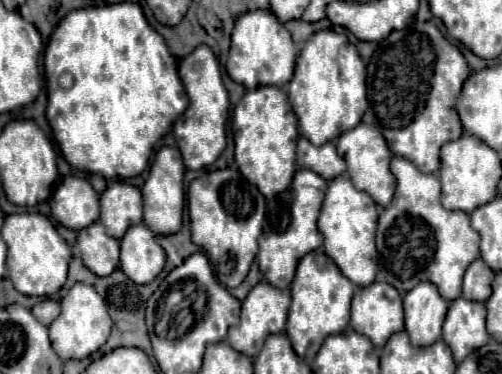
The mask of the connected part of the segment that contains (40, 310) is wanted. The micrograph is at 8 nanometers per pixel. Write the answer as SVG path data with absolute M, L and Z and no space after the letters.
M52 298L42 300L42 302L38 302L38 304L32 308L32 314L34 314L44 326L50 326L50 324L58 318L58 314L60 314L60 304L58 304L56 300L52 300Z

